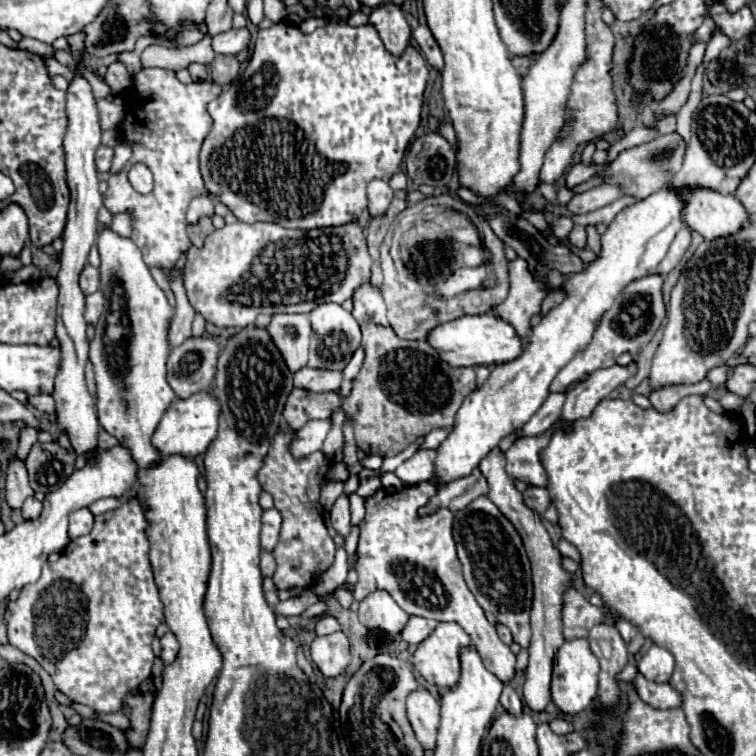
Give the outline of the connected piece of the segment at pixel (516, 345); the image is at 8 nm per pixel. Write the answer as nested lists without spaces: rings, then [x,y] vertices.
[[[466,315],[432,329],[432,333],[428,335],[428,343],[452,367],[476,367],[476,365],[490,367],[520,357],[526,341],[516,333],[516,329],[508,321],[496,315]]]

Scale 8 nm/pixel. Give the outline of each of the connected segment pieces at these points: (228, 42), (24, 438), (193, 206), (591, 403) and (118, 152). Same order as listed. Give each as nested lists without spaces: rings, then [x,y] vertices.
[[[230,29],[226,33],[212,37],[212,47],[216,53],[236,55],[242,49],[246,49],[248,45],[250,45],[250,31],[248,29]]]
[[[24,429],[24,431],[22,431],[22,435],[20,435],[20,447],[18,447],[18,451],[16,451],[16,459],[20,459],[20,461],[26,459],[30,447],[38,441],[36,435],[38,435],[38,433],[32,431],[32,429]]]
[[[196,197],[192,203],[190,203],[190,209],[188,209],[188,215],[186,215],[186,221],[190,225],[194,225],[200,217],[212,217],[214,215],[214,203],[208,199],[208,197]]]
[[[630,361],[628,365],[614,363],[608,369],[598,369],[590,373],[586,381],[580,381],[574,389],[568,391],[560,419],[564,423],[570,423],[580,417],[588,417],[598,405],[598,401],[606,399],[610,391],[614,391],[618,385],[624,385],[628,377],[632,377],[636,371],[638,363]]]
[[[118,143],[118,145],[114,147],[114,157],[112,157],[110,173],[118,173],[118,171],[116,171],[116,167],[118,167],[118,169],[120,169],[120,167],[124,167],[124,165],[126,165],[126,161],[130,159],[130,155],[132,155],[130,147],[128,147],[128,145],[124,145],[124,143]]]

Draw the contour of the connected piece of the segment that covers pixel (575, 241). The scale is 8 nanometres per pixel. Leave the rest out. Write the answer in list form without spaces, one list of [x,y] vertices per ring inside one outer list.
[[[577,226],[569,235],[570,242],[578,248],[584,248],[587,242],[586,229],[583,226]]]

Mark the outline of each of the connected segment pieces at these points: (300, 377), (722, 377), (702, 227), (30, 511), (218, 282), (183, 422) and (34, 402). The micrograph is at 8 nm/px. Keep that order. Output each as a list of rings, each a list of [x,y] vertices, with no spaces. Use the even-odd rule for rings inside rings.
[[[298,369],[294,373],[294,387],[308,391],[340,391],[342,373],[328,369]]]
[[[722,365],[722,367],[714,367],[714,369],[712,369],[710,373],[708,373],[708,379],[710,379],[712,387],[716,387],[716,389],[722,389],[730,373],[732,373],[732,367],[730,367],[730,365]]]
[[[712,189],[684,191],[684,221],[706,241],[728,237],[750,225],[750,215],[734,195],[720,195]]]
[[[28,497],[22,505],[22,517],[24,519],[36,519],[42,513],[42,503],[36,497]]]
[[[236,217],[236,223],[232,225],[226,225],[222,229],[216,229],[212,235],[206,237],[206,243],[204,247],[196,249],[196,247],[190,247],[188,251],[188,261],[186,261],[186,267],[184,267],[184,287],[186,287],[186,293],[188,293],[188,299],[194,307],[194,311],[202,313],[208,321],[212,321],[214,325],[218,327],[248,327],[256,321],[258,315],[274,315],[274,313],[310,313],[316,305],[322,305],[322,303],[344,303],[346,299],[350,299],[354,295],[354,291],[364,285],[364,281],[370,279],[370,265],[372,265],[372,259],[368,257],[368,249],[366,249],[366,237],[364,237],[364,231],[358,227],[358,223],[346,223],[346,225],[340,225],[340,227],[326,227],[326,229],[310,229],[310,231],[294,231],[294,229],[284,229],[280,227],[278,223],[242,223],[238,217]],[[262,251],[262,289],[250,289],[250,285],[256,283],[256,287],[260,287],[260,283],[252,277],[252,265],[254,265],[254,259],[256,259],[256,253]]]
[[[212,389],[194,393],[188,399],[176,399],[164,413],[164,417],[152,437],[152,443],[164,455],[180,453],[180,455],[194,457],[194,455],[206,453],[208,445],[216,439],[218,419],[220,419],[220,401],[216,401]]]
[[[30,395],[28,403],[44,413],[54,413],[54,399],[50,395]]]

